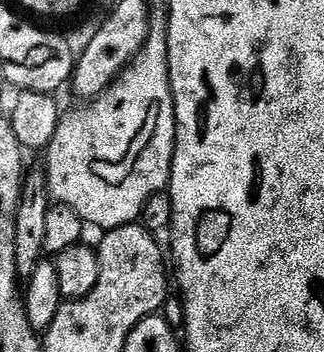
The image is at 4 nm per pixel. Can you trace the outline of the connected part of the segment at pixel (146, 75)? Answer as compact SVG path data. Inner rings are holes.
M155 21L150 27L142 51L131 60L122 75L97 98L87 101L83 110L61 115L55 136L45 151L46 189L55 203L72 208L87 223L99 226L99 231L115 230L121 226L137 223L142 209L150 202L153 194L167 189L170 184L170 169L174 159L174 97L170 87L168 68L168 44L166 43L166 22ZM145 126L158 126L158 138L146 146L142 138L134 133Z

